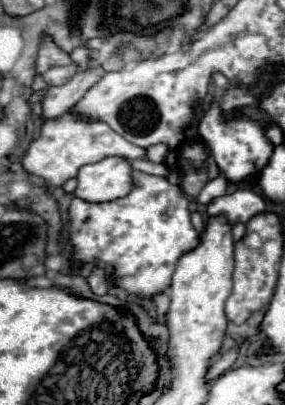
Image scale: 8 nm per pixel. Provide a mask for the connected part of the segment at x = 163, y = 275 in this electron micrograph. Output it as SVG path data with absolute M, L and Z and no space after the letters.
M134 171L134 187L122 199L108 201L108 203L86 203L74 197L68 213L68 235L72 245L72 253L70 253L72 263L86 265L98 261L110 265L112 283L124 289L126 293L142 299L154 299L156 295L164 293L170 287L170 277L174 275L174 265L178 263L178 257L194 249L200 237L198 231L192 227L188 199L182 193L182 189L178 185L168 183L168 179L164 177L154 177L140 171Z

